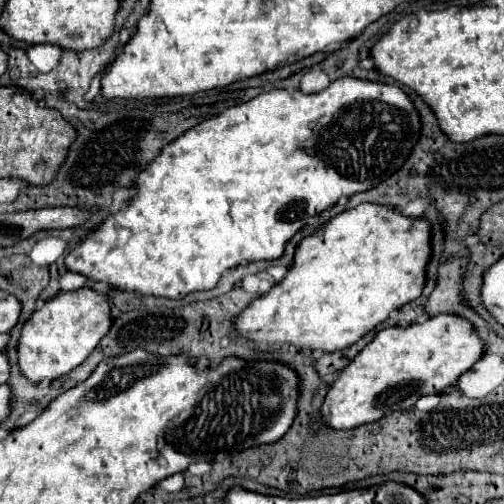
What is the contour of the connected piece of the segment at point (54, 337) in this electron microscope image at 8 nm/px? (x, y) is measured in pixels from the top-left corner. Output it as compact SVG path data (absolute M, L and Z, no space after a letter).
M91 287L61 291L53 299L45 301L45 305L37 309L31 315L31 319L23 325L17 347L19 367L23 375L33 383L67 375L91 355L91 351L99 345L103 335L107 335L111 325L111 301L105 293L99 293Z

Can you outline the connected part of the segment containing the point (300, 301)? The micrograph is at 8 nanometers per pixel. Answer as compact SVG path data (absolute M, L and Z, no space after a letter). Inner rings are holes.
M361 203L333 217L299 243L293 267L285 279L255 299L235 319L237 331L245 339L253 341L261 351L281 347L283 343L323 351L351 347L377 325L381 325L391 311L401 309L403 305L421 297L427 281L427 263L431 259L431 229L433 225L423 217L407 217L397 209L377 203Z

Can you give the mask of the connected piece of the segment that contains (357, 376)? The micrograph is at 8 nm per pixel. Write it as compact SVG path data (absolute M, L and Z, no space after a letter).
M441 313L425 323L413 323L407 327L387 327L381 329L375 339L339 373L331 383L321 409L321 423L333 429L355 429L365 423L373 423L391 411L405 411L415 405L423 395L443 393L445 389L457 387L459 377L469 371L485 355L485 341L477 335L471 321L461 315Z

